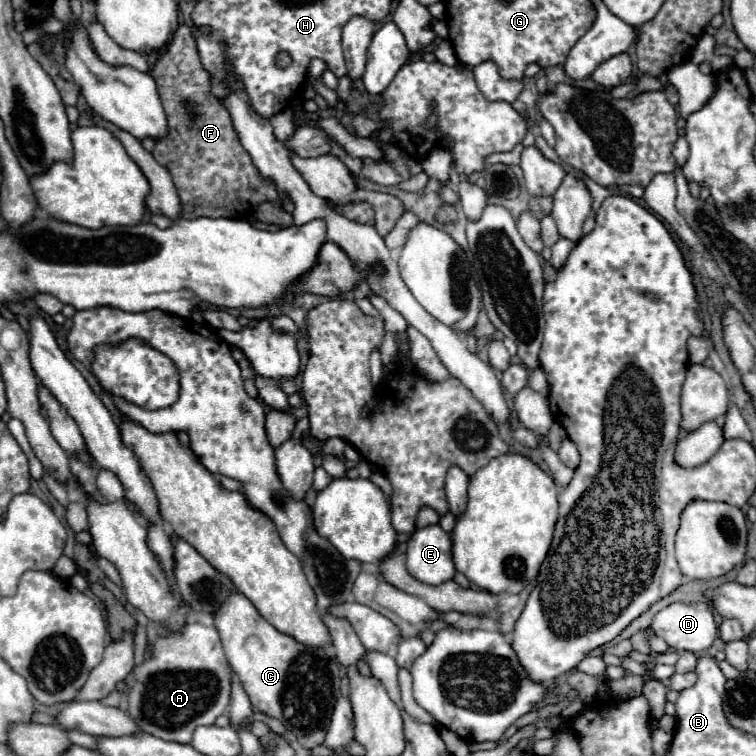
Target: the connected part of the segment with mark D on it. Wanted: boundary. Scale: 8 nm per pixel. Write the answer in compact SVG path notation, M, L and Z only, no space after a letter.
M672 603L658 611L650 629L674 651L704 651L716 635L714 609L708 603Z

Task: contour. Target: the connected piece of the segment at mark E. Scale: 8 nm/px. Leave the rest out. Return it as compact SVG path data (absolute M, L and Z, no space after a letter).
M438 525L416 529L410 535L406 565L412 577L428 585L440 585L454 577L452 539Z

